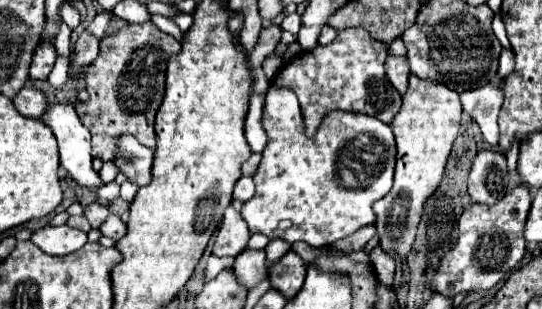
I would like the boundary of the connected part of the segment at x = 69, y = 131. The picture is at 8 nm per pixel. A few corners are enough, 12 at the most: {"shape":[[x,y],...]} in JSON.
{"shape":[[49,104],[41,120],[53,130],[61,166],[87,190],[93,170],[91,134],[73,104]]}

